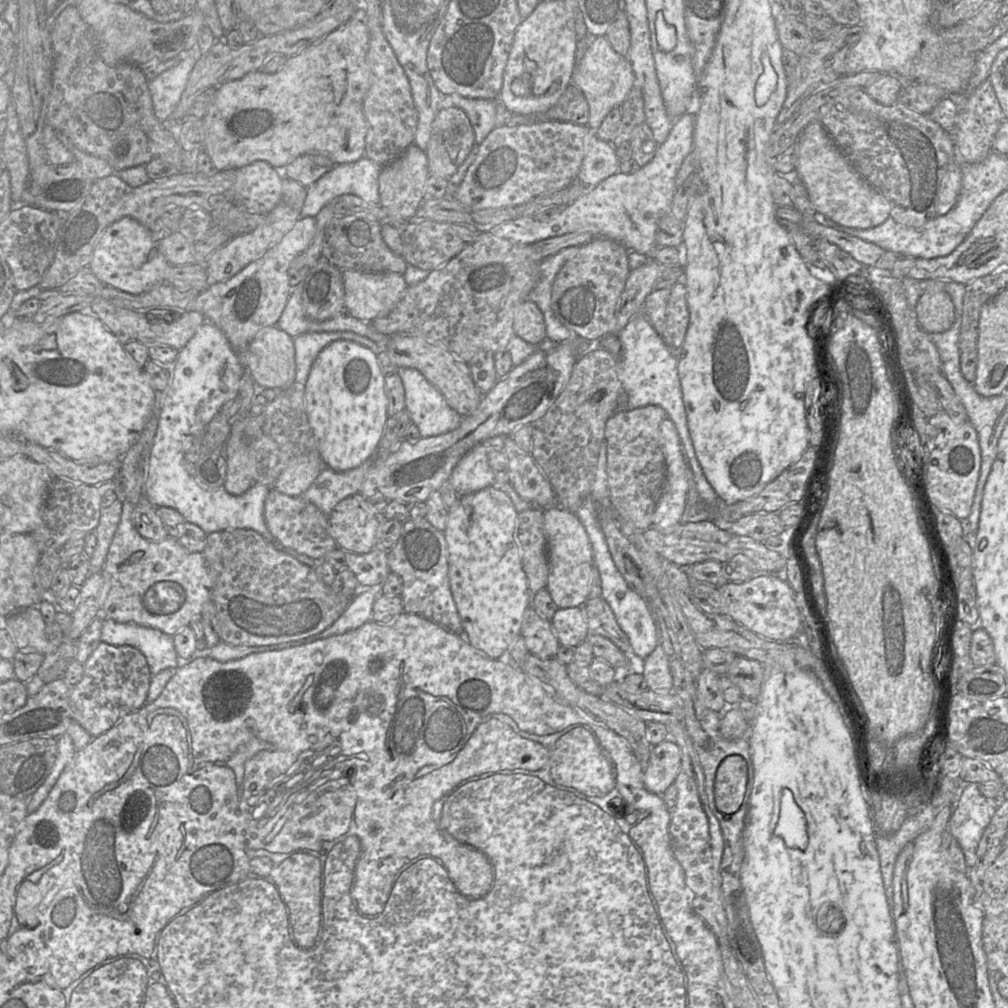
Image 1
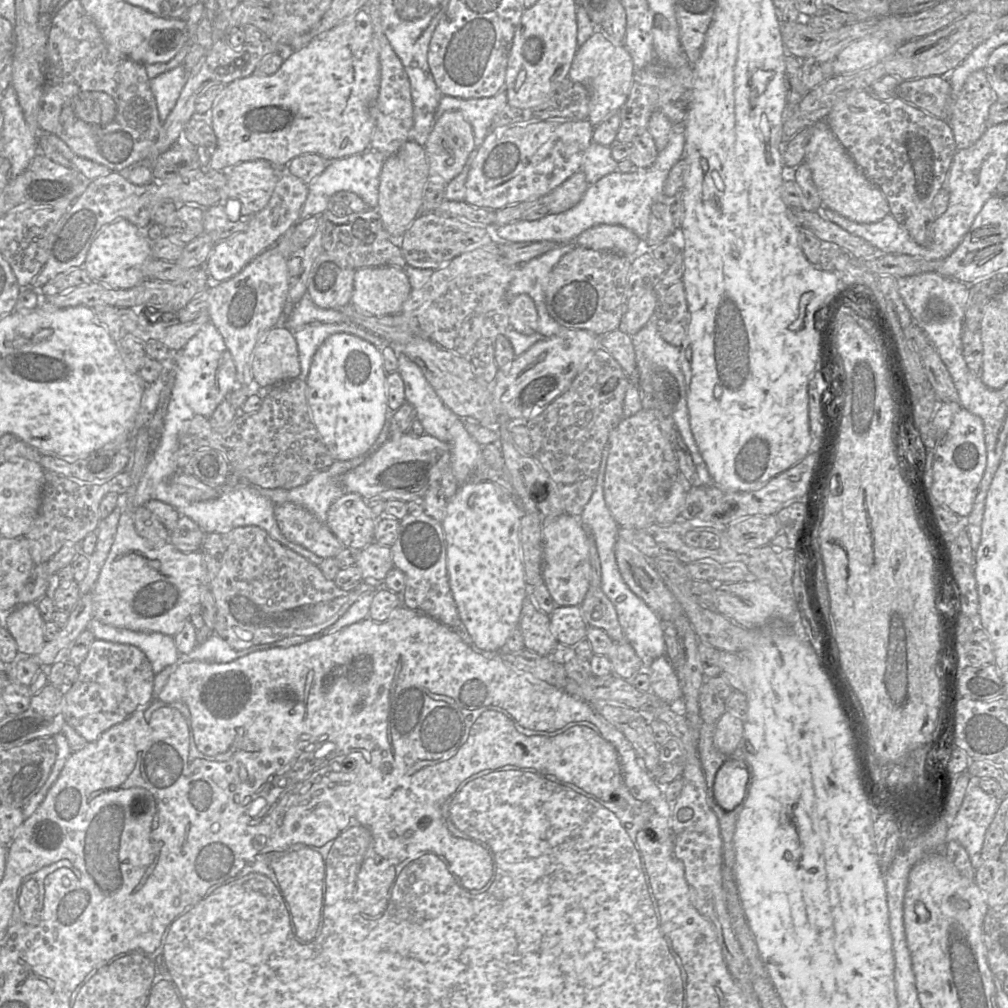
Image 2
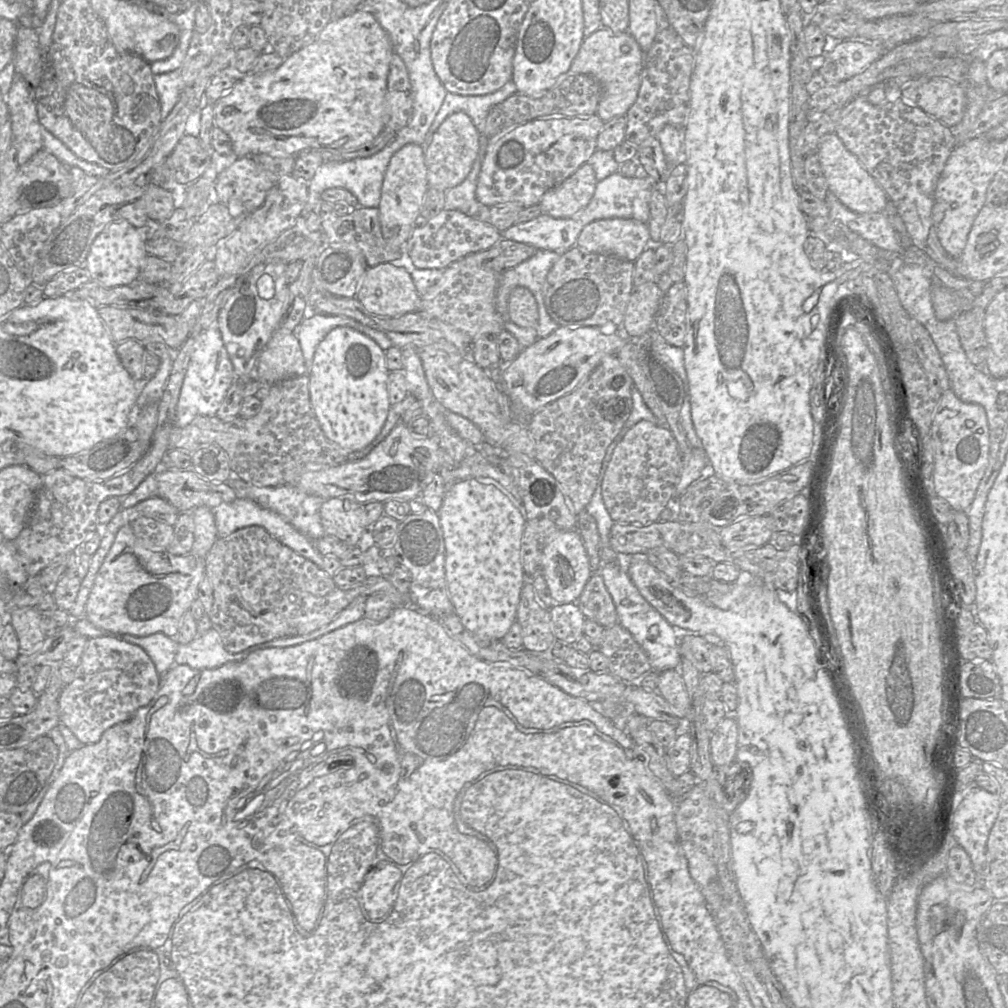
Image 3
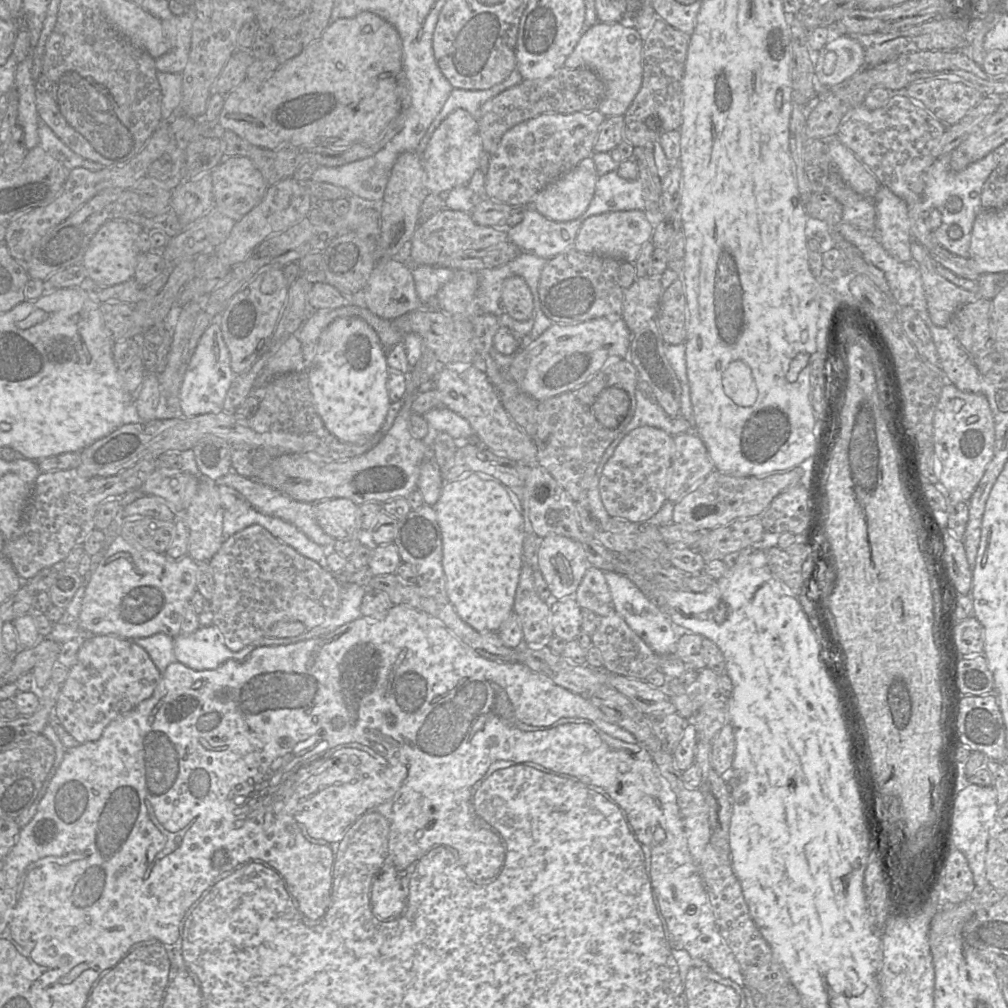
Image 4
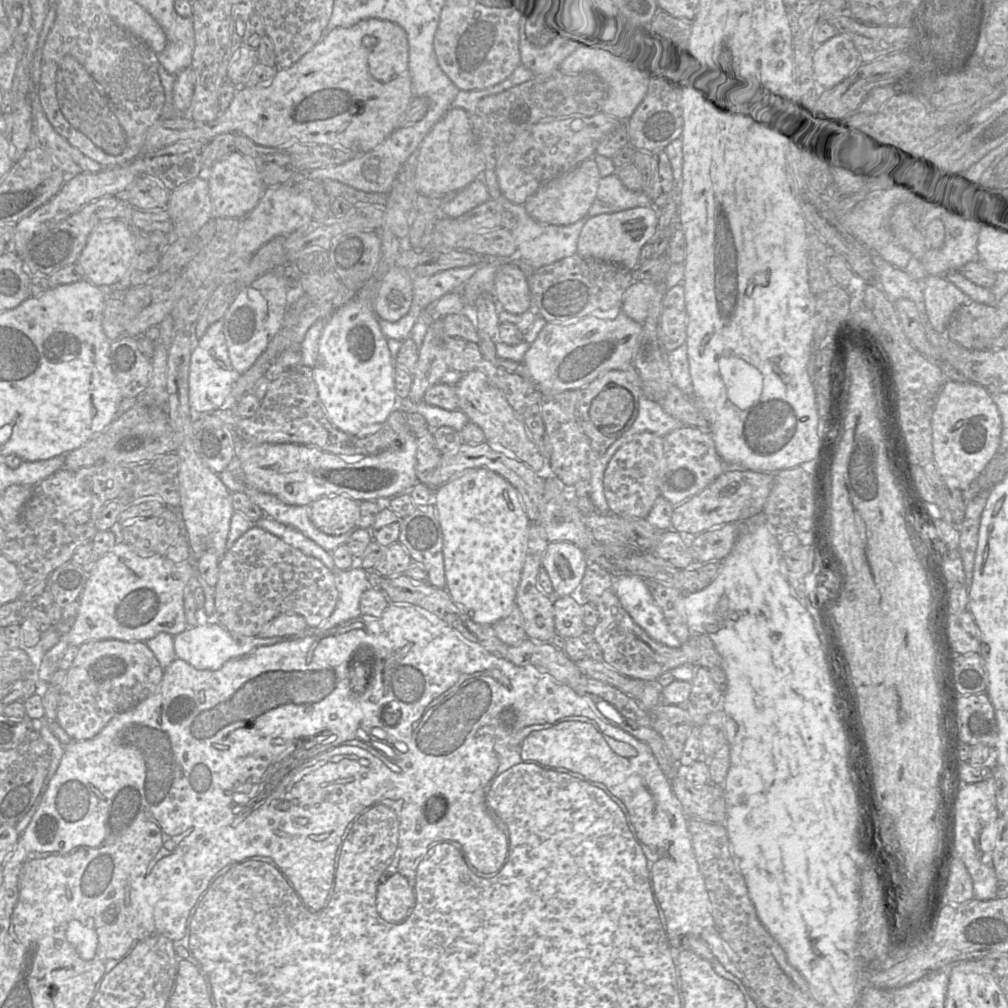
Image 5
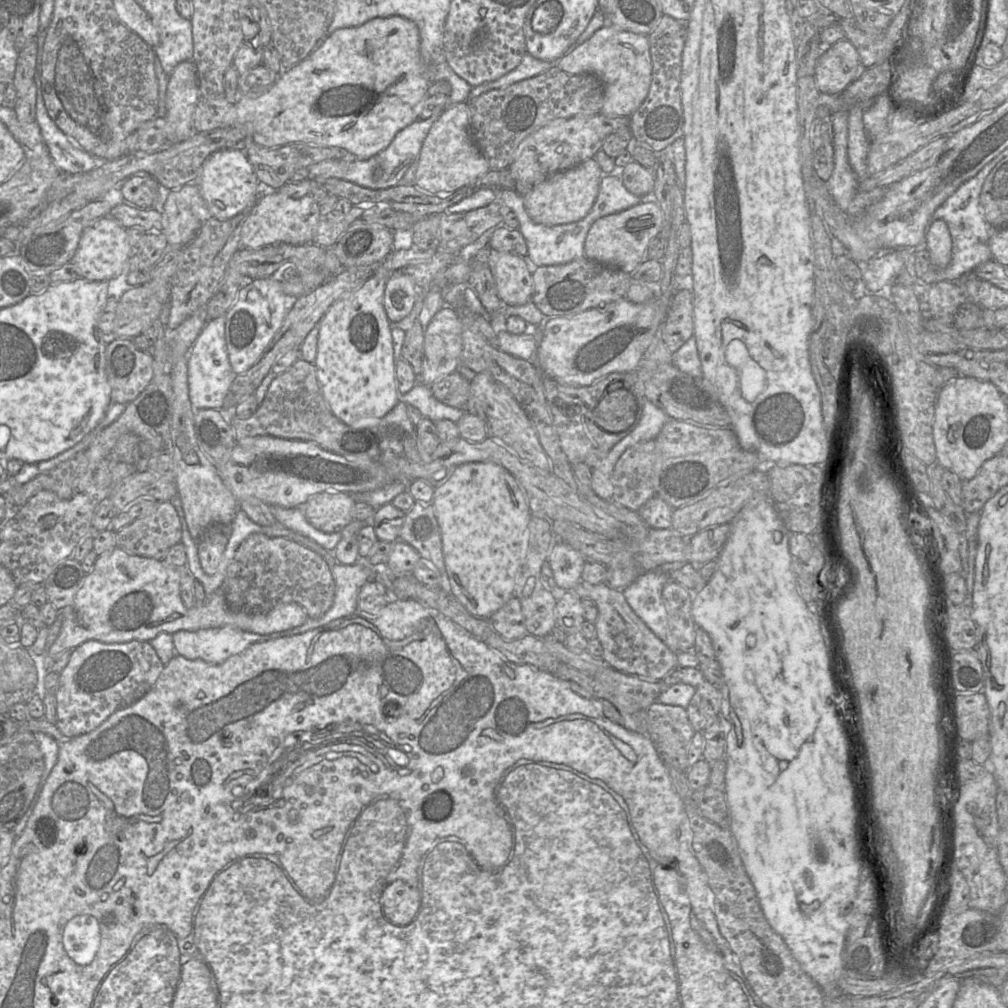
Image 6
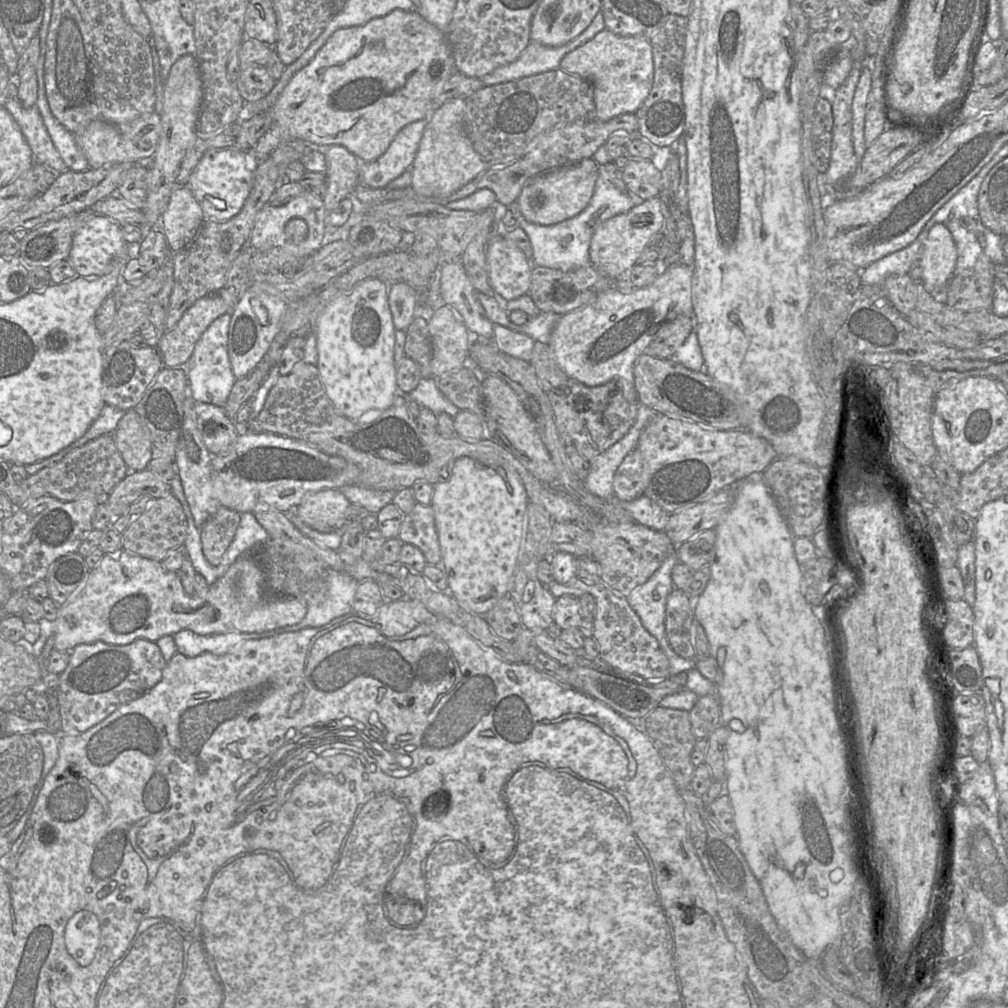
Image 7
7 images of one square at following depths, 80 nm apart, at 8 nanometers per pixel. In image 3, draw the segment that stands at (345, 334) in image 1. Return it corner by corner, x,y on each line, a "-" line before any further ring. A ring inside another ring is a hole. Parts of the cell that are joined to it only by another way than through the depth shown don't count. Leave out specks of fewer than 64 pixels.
308,313
301,323
292,331
298,339
304,358
306,374
309,373
314,353
321,340
334,328
339,326
363,330
363,324
341,315

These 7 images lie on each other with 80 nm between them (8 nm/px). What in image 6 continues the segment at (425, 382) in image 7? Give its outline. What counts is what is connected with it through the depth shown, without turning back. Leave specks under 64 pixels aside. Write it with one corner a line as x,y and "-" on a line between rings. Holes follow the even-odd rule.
417,382
406,394
399,396
399,401
416,407
422,417
433,422
448,419
457,423
464,411
450,407
438,401
432,394
430,386

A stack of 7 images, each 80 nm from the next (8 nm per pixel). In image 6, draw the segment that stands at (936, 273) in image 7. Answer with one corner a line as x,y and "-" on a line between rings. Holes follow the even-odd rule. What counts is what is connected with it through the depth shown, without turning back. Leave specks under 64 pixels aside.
935,220
925,233
925,245
931,263
940,269
948,266
952,259
952,240
946,223

